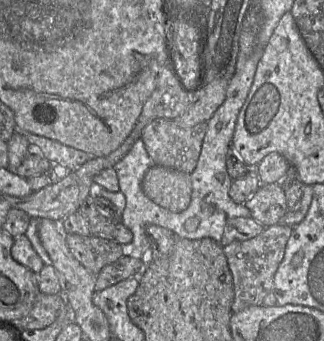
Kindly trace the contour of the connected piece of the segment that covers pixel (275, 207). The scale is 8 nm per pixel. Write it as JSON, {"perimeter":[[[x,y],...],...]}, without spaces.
{"perimeter":[[[280,183],[261,184],[246,202],[250,217],[264,228],[277,225],[288,212],[287,200]]]}

